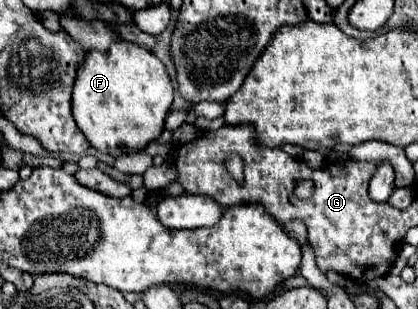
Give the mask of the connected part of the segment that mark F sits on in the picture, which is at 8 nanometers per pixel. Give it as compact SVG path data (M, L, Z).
M114 41L104 53L86 51L84 61L78 65L78 77L74 81L72 93L72 115L92 147L112 157L120 157L144 149L162 133L164 117L172 105L172 93L174 91L166 67L152 51L146 51L130 41Z

